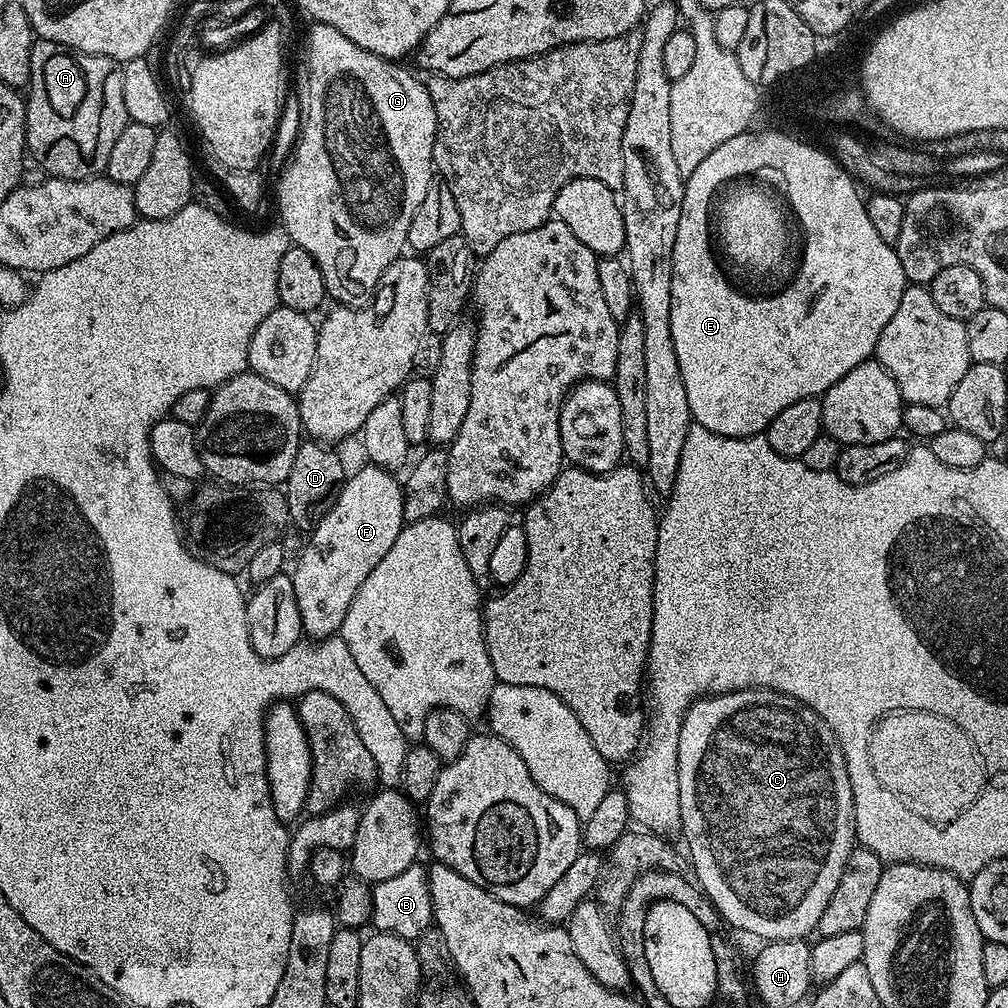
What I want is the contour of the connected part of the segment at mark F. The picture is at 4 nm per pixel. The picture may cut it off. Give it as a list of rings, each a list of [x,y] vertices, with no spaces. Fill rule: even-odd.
[[[367,466],[361,472],[347,477],[340,486],[334,506],[311,529],[308,545],[300,552],[296,560],[296,569],[290,572],[294,598],[298,602],[300,627],[305,637],[313,641],[325,640],[328,636],[339,633],[342,622],[346,618],[346,610],[350,610],[350,602],[354,602],[354,594],[358,594],[358,586],[366,582],[370,570],[378,566],[382,558],[386,558],[386,550],[394,546],[394,538],[405,526],[404,489],[399,479],[395,480],[391,471],[375,466]]]

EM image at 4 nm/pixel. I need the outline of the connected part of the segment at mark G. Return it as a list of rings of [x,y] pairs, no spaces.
[[[329,24],[311,25],[308,32],[308,97],[304,100],[304,121],[300,124],[300,137],[296,140],[296,149],[276,184],[276,208],[280,211],[279,223],[288,234],[289,241],[295,247],[306,250],[314,262],[322,270],[324,290],[329,297],[336,299],[340,306],[364,306],[369,303],[369,290],[375,289],[380,283],[382,274],[393,262],[400,259],[408,243],[410,218],[414,218],[414,210],[422,206],[422,198],[426,198],[426,190],[434,182],[432,155],[434,154],[434,138],[436,137],[436,115],[434,102],[430,98],[425,81],[411,76],[399,63],[384,60],[381,56],[362,50],[346,34],[342,34]]]

